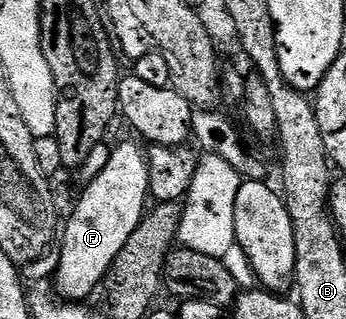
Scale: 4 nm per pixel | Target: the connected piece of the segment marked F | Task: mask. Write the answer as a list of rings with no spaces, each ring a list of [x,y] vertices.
[[[123,141],[119,146],[115,145],[111,150],[109,163],[105,163],[105,171],[101,171],[97,179],[86,182],[84,189],[87,190],[80,195],[71,218],[68,221],[66,218],[59,245],[59,265],[53,270],[54,292],[64,302],[86,302],[88,300],[86,297],[98,285],[100,288],[106,282],[107,272],[113,267],[113,259],[117,259],[121,247],[125,247],[125,242],[129,240],[129,235],[133,235],[133,231],[137,231],[137,227],[143,222],[143,214],[149,205],[149,167],[144,146],[139,145],[134,145],[131,141]]]

